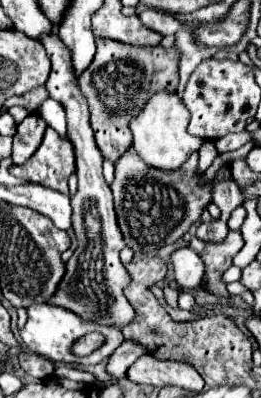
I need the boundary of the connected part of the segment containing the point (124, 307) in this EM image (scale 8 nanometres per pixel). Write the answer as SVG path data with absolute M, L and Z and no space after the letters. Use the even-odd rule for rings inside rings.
M50 35L42 39L42 45L46 47L46 53L52 61L52 71L46 81L46 89L52 99L60 101L66 109L68 117L68 139L74 145L74 157L76 157L76 175L78 175L78 189L70 197L72 199L72 229L76 233L78 247L74 255L66 263L66 273L62 281L58 283L56 293L50 297L50 305L64 307L76 315L80 315L84 321L98 321L98 325L106 327L118 327L124 329L136 319L136 311L130 305L130 301L124 297L124 289L130 285L130 273L120 263L118 253L122 251L122 233L118 231L116 215L112 209L112 189L104 183L102 177L102 155L94 143L94 133L88 123L90 111L88 103L80 91L80 87L74 83L74 71L70 71L70 51L66 51L66 45L60 41L58 35ZM94 217L100 217L100 235L96 235Z

